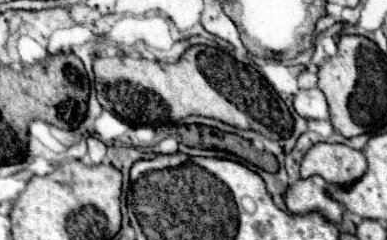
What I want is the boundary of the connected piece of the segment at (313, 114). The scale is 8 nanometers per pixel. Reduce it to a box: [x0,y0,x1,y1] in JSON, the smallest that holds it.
[293,88,329,120]

